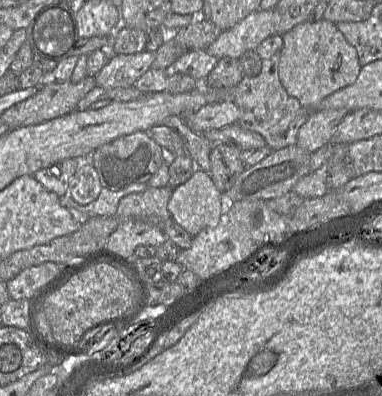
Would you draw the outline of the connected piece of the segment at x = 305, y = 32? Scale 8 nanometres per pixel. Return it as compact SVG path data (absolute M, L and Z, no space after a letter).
M324 18L315 22L306 21L285 33L282 39L283 46L278 67L279 78L287 94L297 99L305 110L313 110L324 98L352 85L357 80L361 70L357 52L334 23Z

